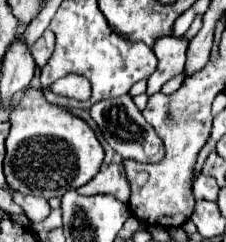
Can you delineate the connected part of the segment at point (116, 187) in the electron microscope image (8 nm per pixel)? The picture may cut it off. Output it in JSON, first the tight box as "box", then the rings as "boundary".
{"box":[78,164,130,202],"boundary":[[[110,164],[102,168],[88,184],[78,188],[78,194],[94,196],[94,194],[112,194],[120,202],[128,202],[130,198],[130,186],[124,174],[122,164]]]}

